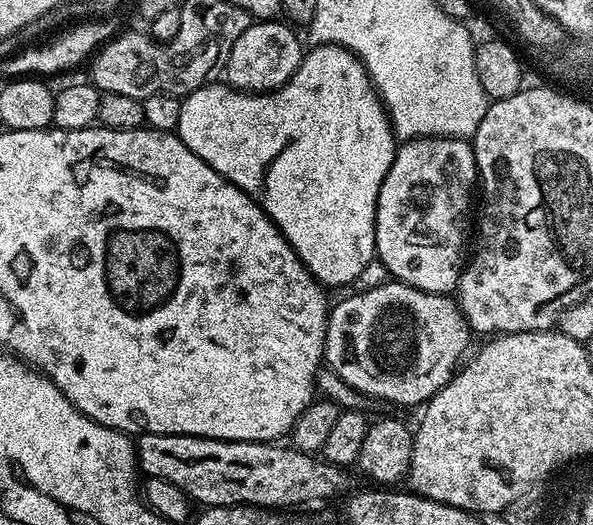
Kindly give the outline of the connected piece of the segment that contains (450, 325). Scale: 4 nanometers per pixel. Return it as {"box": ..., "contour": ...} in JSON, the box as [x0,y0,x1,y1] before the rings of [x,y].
{"box":[323,281,470,408],"contour":[[[395,281],[351,294],[337,307],[335,304],[329,310],[323,362],[346,385],[352,386],[372,401],[385,399],[400,407],[417,408],[427,404],[451,381],[458,364],[465,358],[464,350],[468,347],[470,328],[460,311],[460,304],[455,298],[426,293],[422,289],[414,289]]]}

